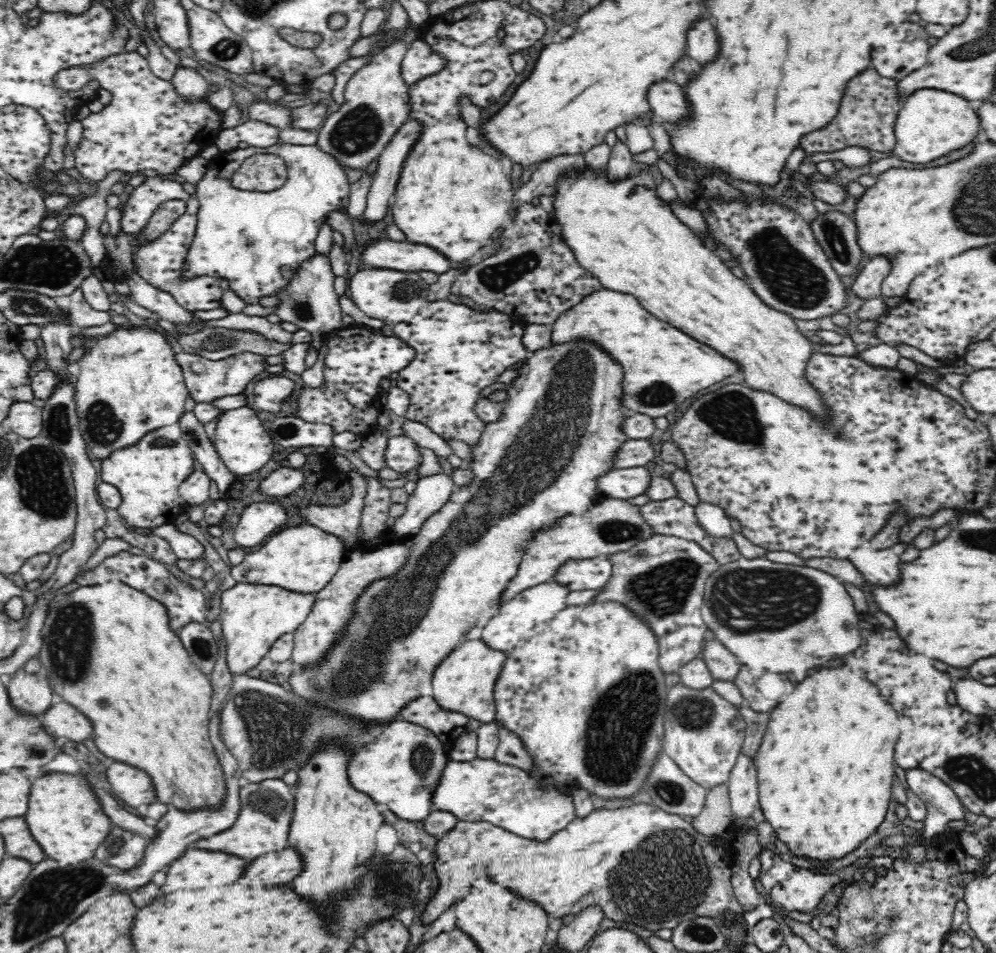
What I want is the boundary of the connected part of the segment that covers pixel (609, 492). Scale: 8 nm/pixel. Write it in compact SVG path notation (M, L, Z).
M643 466L612 469L596 478L596 490L603 498L632 498L646 492L650 476Z

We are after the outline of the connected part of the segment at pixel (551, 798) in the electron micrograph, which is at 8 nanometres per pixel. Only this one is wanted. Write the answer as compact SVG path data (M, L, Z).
M448 758L434 790L431 810L448 812L462 822L487 822L540 843L575 819L571 796L556 789L544 789L523 769L493 759L457 762Z

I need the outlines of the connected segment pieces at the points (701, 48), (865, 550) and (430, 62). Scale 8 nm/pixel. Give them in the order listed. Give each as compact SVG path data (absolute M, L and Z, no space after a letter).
M698 20L688 32L687 55L694 58L698 67L710 64L718 54L716 28L708 20Z
M868 543L856 546L848 555L848 561L858 566L858 572L872 584L894 584L898 582L898 568L900 568L900 554L904 552L906 544L896 543L890 548L876 550Z
M416 38L411 45L400 62L400 77L407 85L414 84L422 76L436 74L446 66L444 57L433 52L428 43Z

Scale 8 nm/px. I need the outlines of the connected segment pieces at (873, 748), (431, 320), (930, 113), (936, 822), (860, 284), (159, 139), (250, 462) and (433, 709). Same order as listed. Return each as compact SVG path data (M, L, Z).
M822 668L796 686L796 716L792 716L794 712L790 712L784 706L776 706L771 710L772 714L770 722L767 724L764 740L762 740L754 760L758 778L759 808L764 814L764 820L768 821L773 831L776 832L776 838L780 842L784 842L793 855L811 860L827 861L833 858L844 858L846 854L854 852L866 838L870 838L884 822L892 800L892 783L896 767L894 752L901 731L896 709L888 704L888 700L882 700L880 694L882 694L880 689L876 688L872 682L856 676L854 672L848 672L842 668Z
M448 299L438 300L436 302L430 302L425 310L422 310L420 314L416 314L409 323L396 323L392 324L392 328L394 329L395 337L404 340L406 344L409 344L416 351L416 356L412 362L398 372L399 379L397 380L397 388L403 389L410 398L410 406L408 410L405 412L405 417L407 420L412 420L414 422L420 422L432 432L438 434L438 436L442 437L446 441L460 441L466 443L473 447L480 442L480 437L482 436L484 427L486 423L480 418L477 417L475 406L482 400L481 392L486 387L494 384L497 378L508 368L512 368L516 362L520 362L520 360L528 359L530 357L530 353L524 349L520 338L522 338L525 326L518 320L518 318L514 318L512 315L501 314L501 312L493 311L492 309L485 309L485 311L478 311L469 308L463 304L453 304Z
M935 88L913 92L908 100L902 102L895 122L893 156L914 164L926 164L946 156L952 150L964 148L978 136L980 130L979 116L974 109L970 108L970 102L964 100L964 97L951 92Z
M906 769L906 784L927 806L923 836L932 838L945 831L948 822L963 820L966 810L950 786L923 769Z
M876 256L864 262L851 285L852 293L865 301L880 298L884 278L889 276L891 269L892 262L886 256Z
M137 51L126 52L125 54L116 54L113 56L108 56L108 58L95 62L91 67L70 67L64 70L61 70L54 79L55 86L57 88L63 88L64 90L68 89L81 89L85 81L88 81L89 78L96 78L101 88L108 90L112 93L112 99L104 108L98 112L92 112L85 118L81 120L81 125L83 126L83 137L80 141L79 147L73 152L76 160L76 170L86 178L88 182L99 183L108 172L119 170L122 172L132 172L136 173L140 170L156 170L158 174L162 174L167 177L175 176L179 168L182 168L190 159L200 155L200 152L204 150L208 145L215 144L216 137L218 133L223 129L223 117L224 112L218 111L215 109L211 103L209 97L217 92L220 88L217 83L210 82L208 84L208 90L206 90L206 96L202 96L200 100L186 100L180 96L180 93L173 87L173 84L170 80L164 80L163 78L158 78L149 67L147 58L138 54Z
M248 406L223 411L218 416L214 438L216 451L234 476L252 474L260 470L272 458L274 452L272 437L264 429L256 411Z
M418 696L400 708L397 718L420 725L432 732L445 747L466 733L468 717L456 712L444 711L433 696Z

